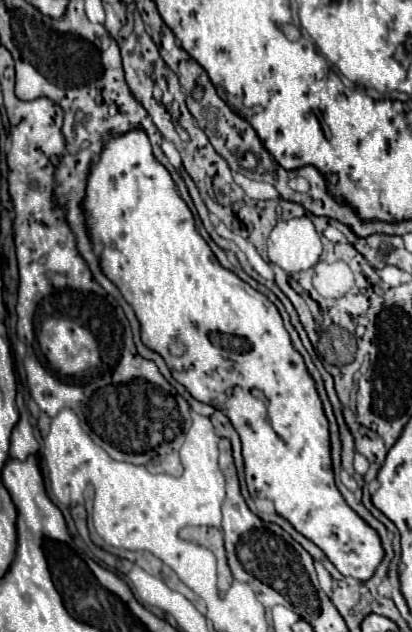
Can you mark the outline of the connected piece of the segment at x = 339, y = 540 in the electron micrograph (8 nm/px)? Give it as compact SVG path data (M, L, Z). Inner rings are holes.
M131 130L123 136L115 136L115 138L109 138L109 142L105 144L101 156L99 156L99 162L93 164L91 168L91 180L87 182L87 200L83 204L85 212L87 212L87 226L89 226L89 232L91 232L91 238L93 242L101 242L103 244L103 252L101 252L101 268L103 268L103 274L119 288L119 292L123 294L123 298L131 304L131 308L135 310L135 316L137 320L141 322L141 340L145 346L157 350L163 360L167 362L173 378L177 382L181 382L193 398L197 398L199 402L203 404L209 404L217 410L221 410L233 424L233 428L237 430L239 438L241 438L241 444L243 444L243 460L245 460L245 476L247 476L247 488L249 488L249 494L251 498L267 498L273 502L275 506L275 512L281 514L283 518L287 518L293 528L297 532L301 532L305 538L309 538L313 544L317 544L325 554L327 558L335 564L335 568L343 574L343 576L351 576L359 582L365 582L373 576L373 572L377 570L379 562L383 560L385 556L385 550L381 546L381 538L379 534L343 500L341 492L337 490L335 486L335 478L333 478L333 468L331 468L331 442L329 442L329 422L327 422L327 416L323 412L323 404L319 400L319 394L317 394L317 388L315 388L315 382L311 378L311 374L307 372L307 366L301 358L301 354L293 348L291 344L291 338L283 326L283 320L279 316L279 310L277 306L261 292L257 292L255 288L251 288L249 284L245 284L243 280L239 280L239 276L235 276L231 270L225 270L217 258L213 256L209 244L201 238L201 234L195 230L195 222L193 222L193 214L191 210L187 208L187 204L181 200L181 196L175 192L175 184L173 184L173 178L171 174L165 170L163 164L159 164L153 154L151 154L151 144L147 140L147 134L145 132L139 132L139 130ZM173 342L183 342L187 346L185 354L183 356L173 356L169 352L169 346Z

